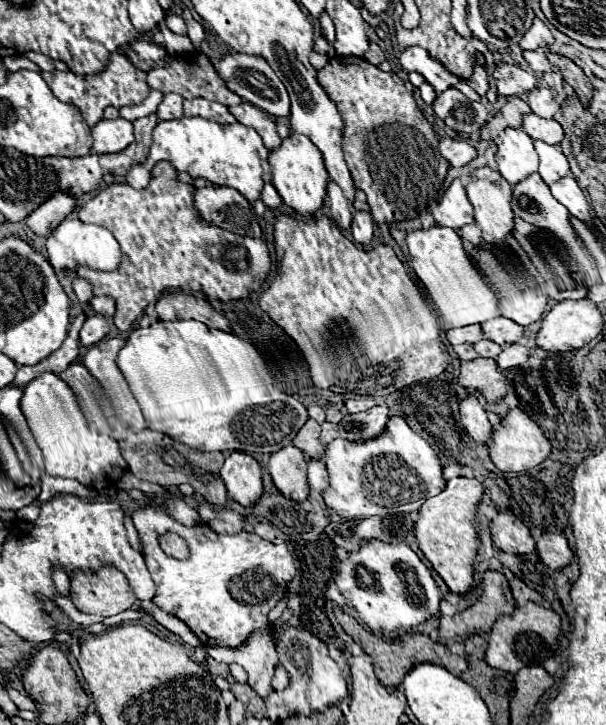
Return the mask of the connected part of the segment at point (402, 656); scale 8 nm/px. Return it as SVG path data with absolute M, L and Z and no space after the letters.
M335 611L335 617L337 617L339 625L345 629L345 633L351 635L351 637L363 647L363 651L371 657L373 667L375 667L375 673L377 673L379 681L381 681L385 687L399 687L399 685L403 683L405 673L409 673L409 671L411 671L415 665L419 665L419 663L435 663L435 665L441 665L441 667L445 667L445 669L447 669L449 673L453 673L453 675L461 675L461 673L467 669L467 661L465 661L463 657L453 655L445 645L431 641L427 635L419 635L419 633L417 633L417 635L415 635L413 639L409 639L409 641L387 641L387 639L383 639L383 637L371 633L371 631L365 631L353 617L345 615L343 611Z

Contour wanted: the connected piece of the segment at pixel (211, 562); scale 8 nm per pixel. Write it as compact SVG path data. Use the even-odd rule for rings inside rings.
M161 507L137 509L131 519L143 539L147 569L157 585L153 603L181 619L203 645L239 647L255 631L267 629L267 613L279 603L289 581L295 577L295 561L285 543L275 545L257 533L219 535L205 523L185 527ZM165 531L177 533L189 545L191 555L187 561L167 557L161 551L157 537Z

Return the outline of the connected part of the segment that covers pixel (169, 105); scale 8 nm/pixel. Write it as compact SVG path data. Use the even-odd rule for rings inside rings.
M167 93L157 109L157 117L159 119L179 119L183 117L183 97L177 93Z

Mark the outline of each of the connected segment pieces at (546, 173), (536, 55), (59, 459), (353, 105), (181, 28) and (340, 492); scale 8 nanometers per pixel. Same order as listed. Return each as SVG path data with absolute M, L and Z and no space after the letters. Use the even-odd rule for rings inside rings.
M535 141L535 149L539 155L539 175L547 185L559 181L569 173L569 161L563 155L559 145L549 145L543 141Z
M523 51L523 59L529 65L529 69L535 71L535 73L551 71L551 63L545 57L545 53L541 53L541 51Z
M43 373L23 387L21 411L27 425L43 451L45 471L53 477L71 477L91 489L107 489L127 471L127 463L119 453L117 441L105 435L97 435L89 429L79 405L75 403L73 391L55 373Z
M331 57L317 73L319 85L343 117L343 153L357 189L367 195L377 223L415 219L430 203L441 198L439 190L449 169L439 153L433 125L419 111L413 93L395 73L385 73L361 57Z
M168 13L165 17L165 23L172 32L178 35L187 34L187 26L181 16Z
M389 417L385 431L369 441L351 443L345 439L335 439L325 449L325 463L329 471L329 487L323 493L323 499L329 509L333 509L343 519L365 519L365 517L385 517L395 513L417 511L425 499L441 493L445 489L443 469L433 447L417 435L403 417Z

